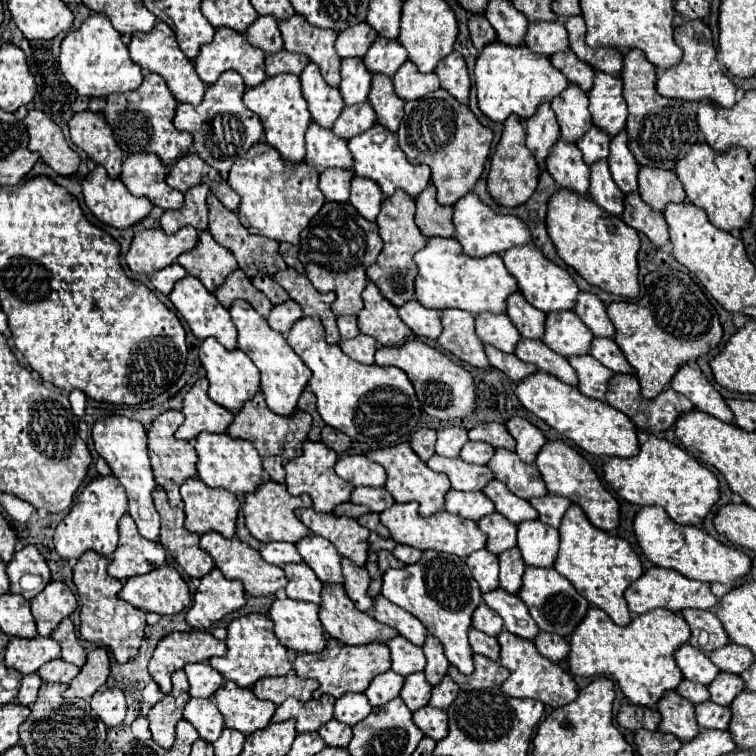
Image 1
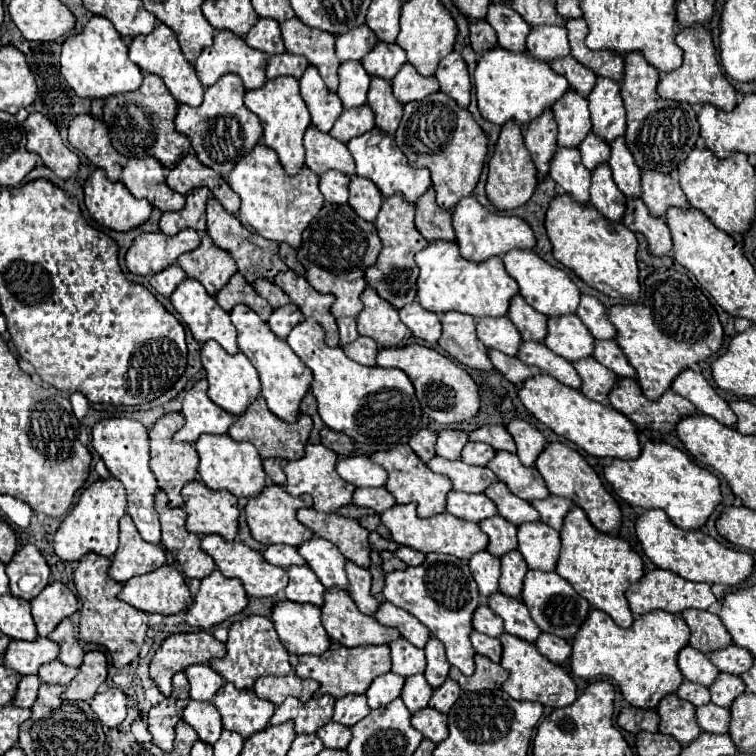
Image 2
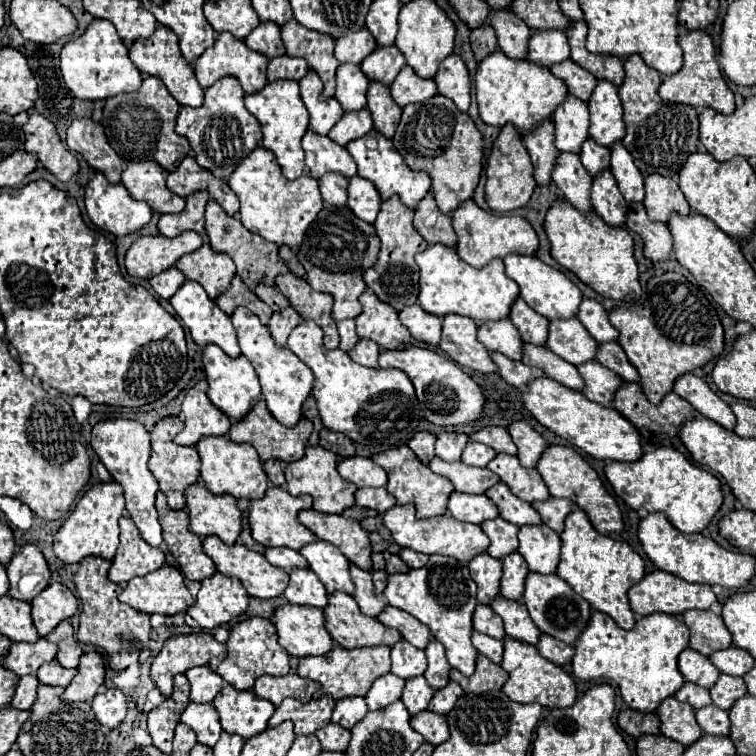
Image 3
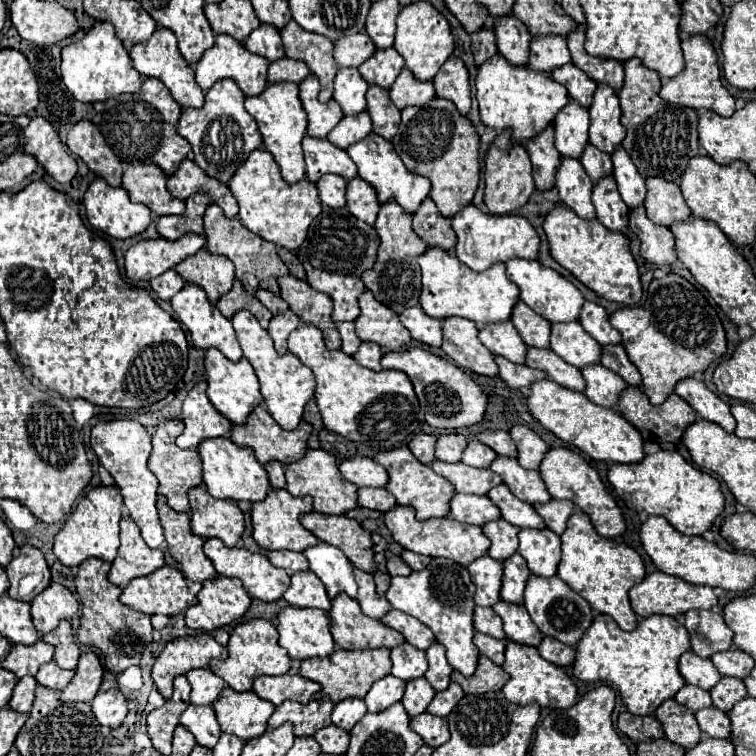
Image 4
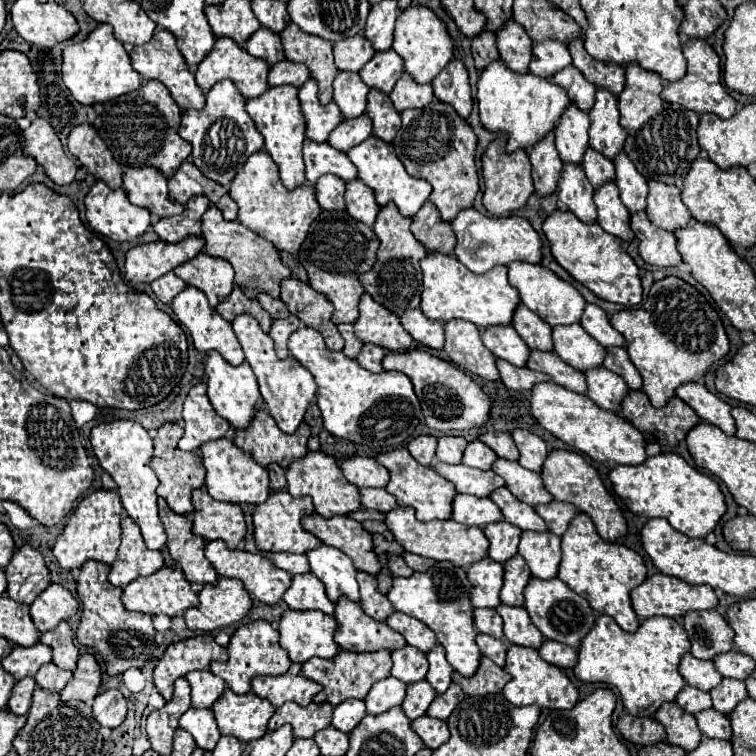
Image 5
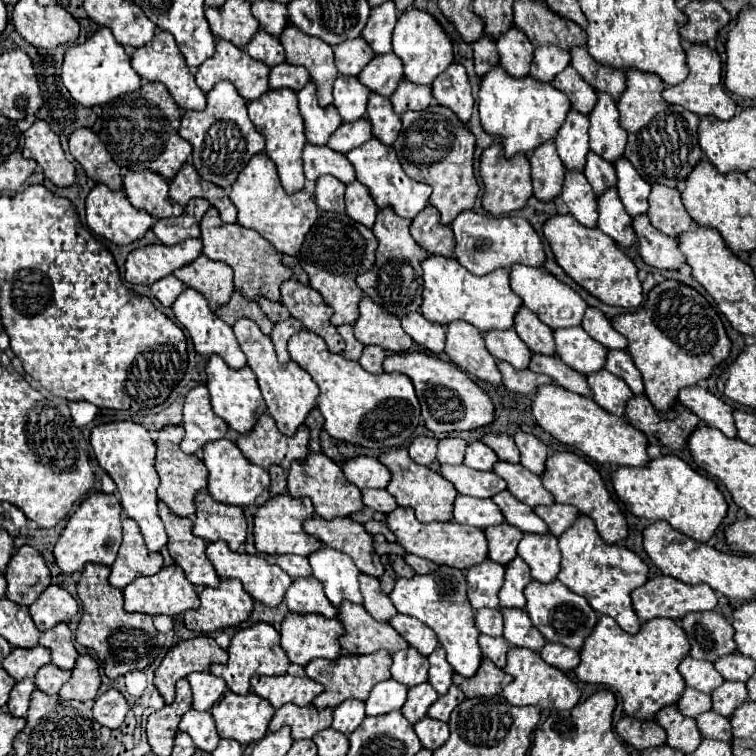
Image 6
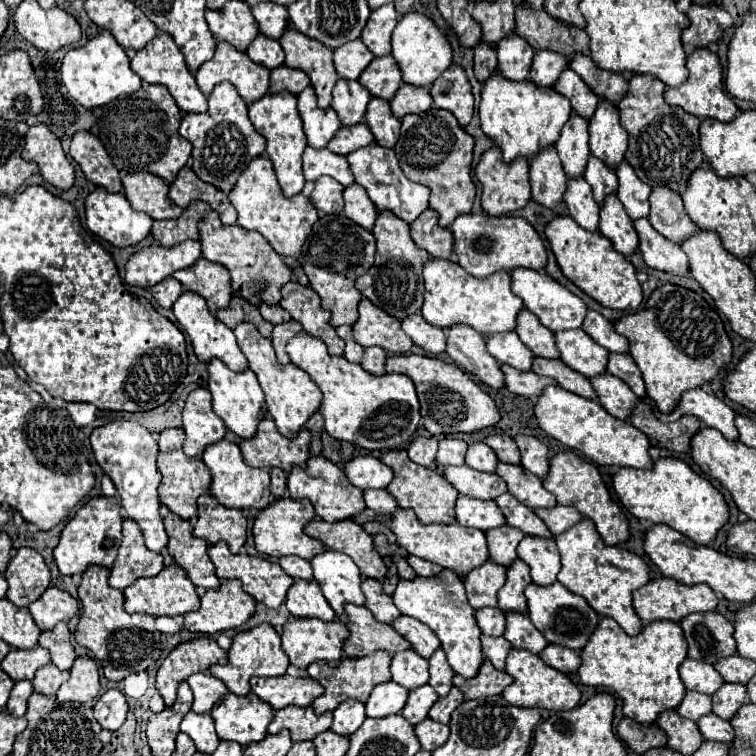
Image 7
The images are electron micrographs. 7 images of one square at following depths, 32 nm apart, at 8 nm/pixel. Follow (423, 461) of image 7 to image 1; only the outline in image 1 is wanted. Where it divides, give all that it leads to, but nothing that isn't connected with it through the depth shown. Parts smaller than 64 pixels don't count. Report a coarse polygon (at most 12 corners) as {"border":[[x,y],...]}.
{"border":[[436,430],[412,434],[412,450],[426,462],[434,454]]}

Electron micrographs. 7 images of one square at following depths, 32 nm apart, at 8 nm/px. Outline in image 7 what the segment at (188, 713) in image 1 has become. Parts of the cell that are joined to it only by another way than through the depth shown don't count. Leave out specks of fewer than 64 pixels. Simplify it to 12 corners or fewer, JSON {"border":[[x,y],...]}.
{"border":[[190,710],[180,730],[200,752],[212,754],[220,744],[214,720]]}

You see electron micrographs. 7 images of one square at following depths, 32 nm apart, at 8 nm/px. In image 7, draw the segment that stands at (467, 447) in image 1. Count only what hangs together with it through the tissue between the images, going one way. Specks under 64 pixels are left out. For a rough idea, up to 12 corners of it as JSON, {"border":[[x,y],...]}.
{"border":[[484,442],[468,446],[466,466],[494,472],[496,454]]}

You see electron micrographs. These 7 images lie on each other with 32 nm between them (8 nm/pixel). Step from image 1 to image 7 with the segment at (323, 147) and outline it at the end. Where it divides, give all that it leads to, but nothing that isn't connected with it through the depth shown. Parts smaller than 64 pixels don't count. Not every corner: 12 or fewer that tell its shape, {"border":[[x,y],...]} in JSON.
{"border":[[310,148],[304,154],[306,180],[332,176],[350,186],[352,170],[344,156],[328,148]]}

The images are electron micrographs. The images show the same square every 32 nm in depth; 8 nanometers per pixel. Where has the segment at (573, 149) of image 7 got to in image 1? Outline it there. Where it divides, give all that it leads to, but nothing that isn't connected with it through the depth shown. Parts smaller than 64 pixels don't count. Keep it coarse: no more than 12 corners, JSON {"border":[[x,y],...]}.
{"border":[[568,84],[552,110],[560,134],[578,142],[592,126],[588,94]]}

